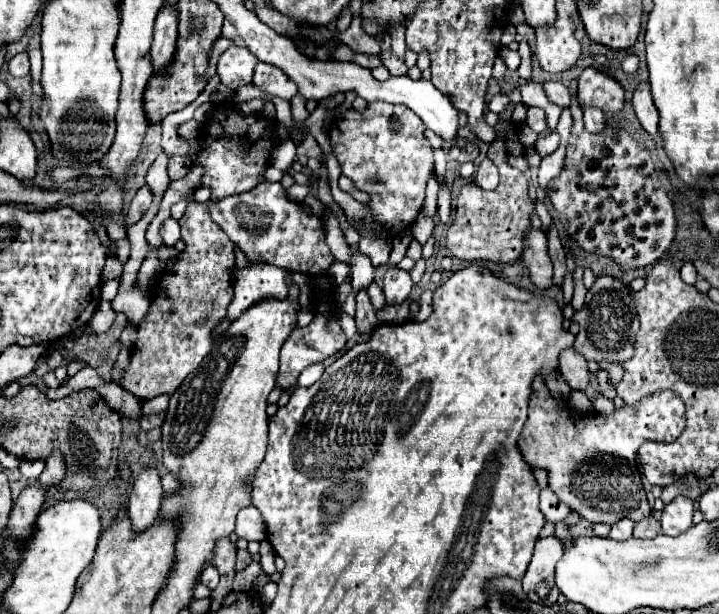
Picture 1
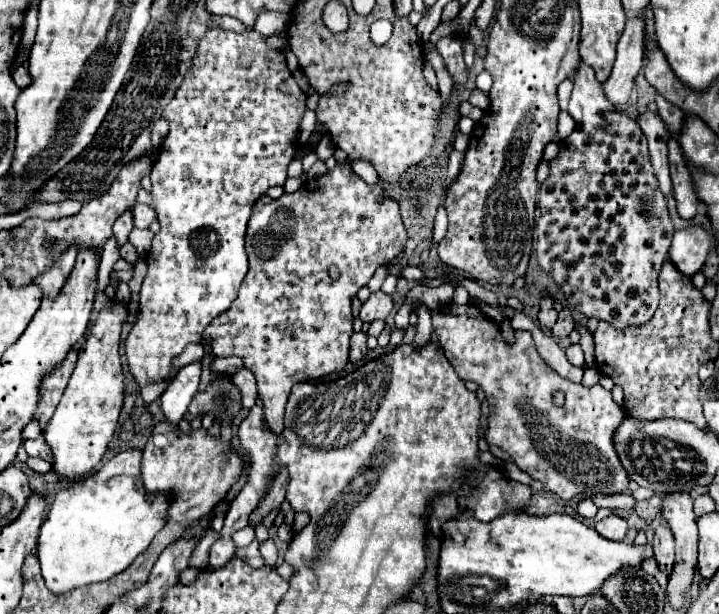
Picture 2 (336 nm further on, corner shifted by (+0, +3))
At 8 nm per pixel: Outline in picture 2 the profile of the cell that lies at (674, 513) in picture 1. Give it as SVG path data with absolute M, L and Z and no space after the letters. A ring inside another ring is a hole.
M660 524L654 530L652 546L654 546L654 558L658 562L658 568L666 576L670 576L670 572L674 568L674 536L666 524Z

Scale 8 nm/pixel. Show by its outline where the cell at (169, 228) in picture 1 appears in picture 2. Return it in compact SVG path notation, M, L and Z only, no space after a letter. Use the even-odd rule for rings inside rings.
M136 204L132 208L132 216L134 216L134 226L136 228L148 228L154 220L154 210L148 204Z

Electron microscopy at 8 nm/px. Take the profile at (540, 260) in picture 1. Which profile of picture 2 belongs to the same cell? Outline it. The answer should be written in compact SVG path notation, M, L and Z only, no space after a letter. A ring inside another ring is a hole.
M542 296L542 300L540 300L540 312L538 312L538 316L536 316L538 326L540 326L542 330L550 330L550 328L554 326L554 322L556 322L556 316L558 316L558 312L554 310L552 300L550 300L548 296Z

